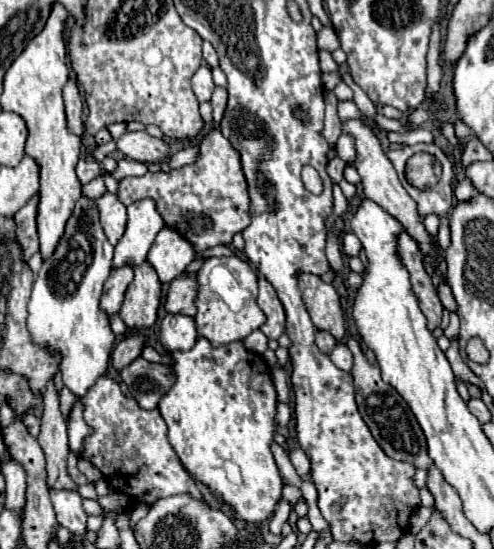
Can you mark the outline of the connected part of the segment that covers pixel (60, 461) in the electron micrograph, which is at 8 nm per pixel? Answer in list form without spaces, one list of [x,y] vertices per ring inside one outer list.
[[[54,381],[46,383],[44,403],[42,403],[42,431],[38,435],[38,443],[46,455],[46,471],[50,487],[70,487],[76,489],[76,483],[66,471],[68,459],[68,439],[66,439],[66,421],[60,411],[58,391]]]

